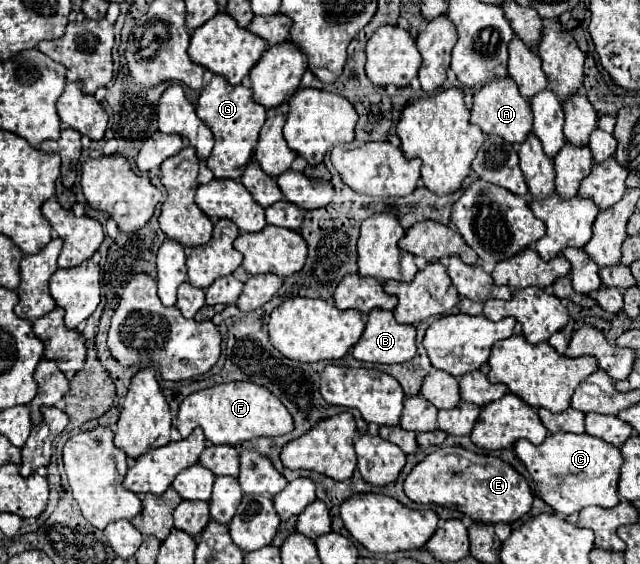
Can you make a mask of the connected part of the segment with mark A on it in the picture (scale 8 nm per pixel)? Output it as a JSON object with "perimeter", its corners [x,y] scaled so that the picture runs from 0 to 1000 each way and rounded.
{"perimeter":[[[792,133],[786,140],[770,140],[767,147],[755,151],[739,168],[739,193],[736,193],[736,218],[748,222],[758,236],[773,236],[786,243],[795,254],[814,254],[830,225],[833,225],[833,204],[827,176],[817,176],[817,168],[808,158],[808,147]]]}

